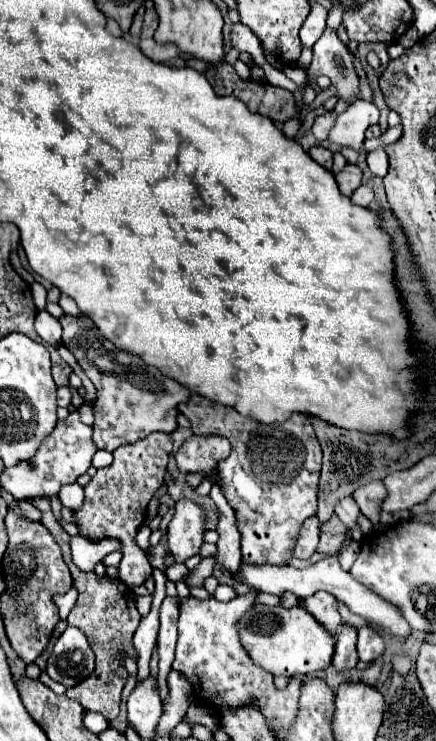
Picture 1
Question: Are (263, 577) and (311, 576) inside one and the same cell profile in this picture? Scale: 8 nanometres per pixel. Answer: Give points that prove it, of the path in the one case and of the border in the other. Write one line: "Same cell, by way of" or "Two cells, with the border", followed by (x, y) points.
Same cell, by way of (299, 585)

